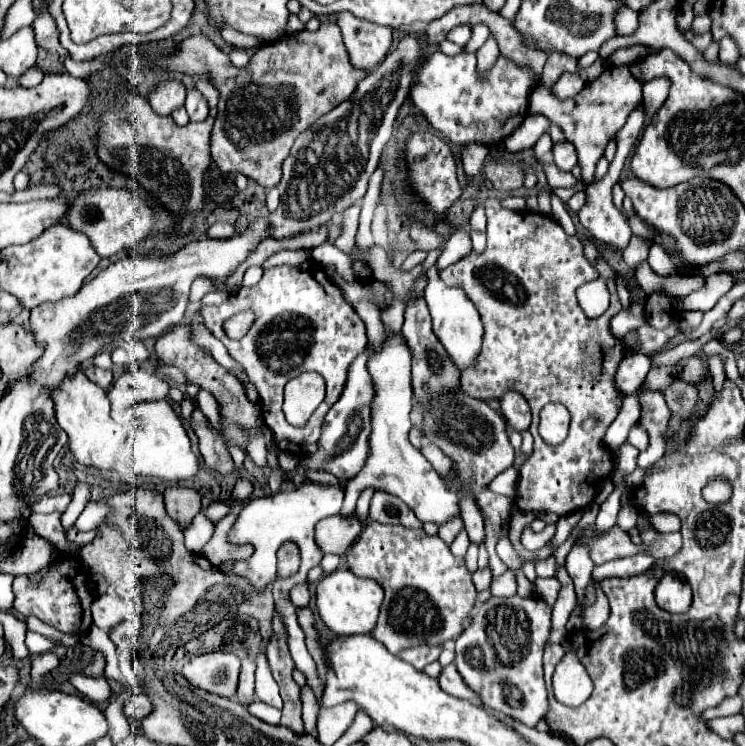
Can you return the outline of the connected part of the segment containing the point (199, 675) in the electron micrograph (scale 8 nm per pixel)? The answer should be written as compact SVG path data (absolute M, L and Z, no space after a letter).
M211 652L195 656L185 664L183 676L193 686L231 698L237 690L239 658L227 652Z

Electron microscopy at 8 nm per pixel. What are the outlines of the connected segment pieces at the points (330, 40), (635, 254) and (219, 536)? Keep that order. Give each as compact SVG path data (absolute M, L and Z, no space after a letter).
M323 22L319 30L299 30L293 34L283 36L275 44L261 46L253 56L249 66L237 70L229 66L227 54L223 54L207 36L197 34L183 40L173 54L167 58L161 58L157 62L145 64L145 58L141 54L131 54L123 62L131 72L141 76L145 80L151 76L151 72L181 72L187 76L207 78L211 84L219 90L219 106L217 106L217 118L211 132L211 156L221 172L241 172L255 180L257 184L271 188L277 186L281 180L281 164L289 156L289 150L295 142L295 138L311 128L321 116L325 116L329 110L333 110L337 104L345 102L357 88L357 84L369 76L369 70L357 68L351 64L347 48L341 38L341 30L337 24Z
M635 236L631 238L629 246L623 250L623 260L625 260L625 264L629 266L631 272L635 272L637 266L647 258L647 250L649 250L647 242L643 242L643 240L635 238Z
M227 514L225 518L221 518L215 526L215 532L211 536L211 540L203 546L201 554L213 564L219 566L225 560L247 560L253 554L253 546L251 544L243 544L243 546L233 546L227 542L227 530L233 526L233 520L237 516L235 514Z

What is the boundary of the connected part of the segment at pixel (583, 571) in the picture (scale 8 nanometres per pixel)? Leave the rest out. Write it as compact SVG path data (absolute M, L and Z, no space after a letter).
M585 542L573 544L571 552L565 558L565 568L567 568L569 576L575 582L577 600L581 600L585 586L591 582L591 570L595 568L595 564L593 564L593 560L589 556L589 546Z

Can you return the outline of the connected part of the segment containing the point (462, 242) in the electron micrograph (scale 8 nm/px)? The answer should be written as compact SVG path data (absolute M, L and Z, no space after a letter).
M463 230L453 232L453 234L451 234L451 238L445 242L445 246L443 246L443 250L441 250L441 254L439 254L437 262L435 262L437 270L443 270L443 268L447 268L449 264L453 264L453 262L461 260L463 256L467 256L467 254L469 254L469 250L471 250L469 234L467 234L467 232L463 232Z

